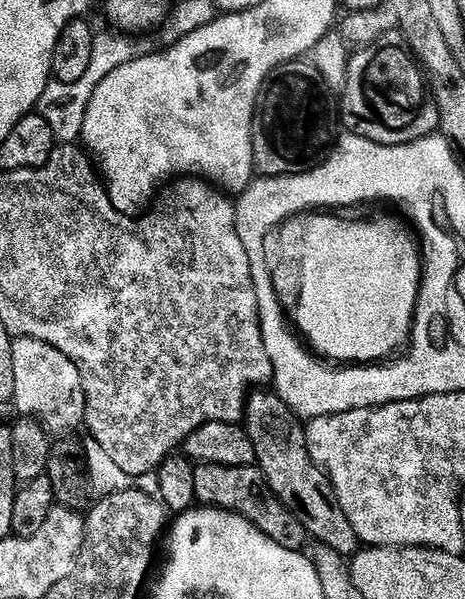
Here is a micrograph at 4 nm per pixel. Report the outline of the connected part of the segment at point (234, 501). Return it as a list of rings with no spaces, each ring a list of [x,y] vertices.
[[[198,463],[195,467],[195,494],[198,505],[226,508],[229,512],[240,513],[284,548],[304,549],[305,540],[310,539],[305,521],[285,507],[285,503],[269,489],[269,483],[256,466],[248,468]]]

